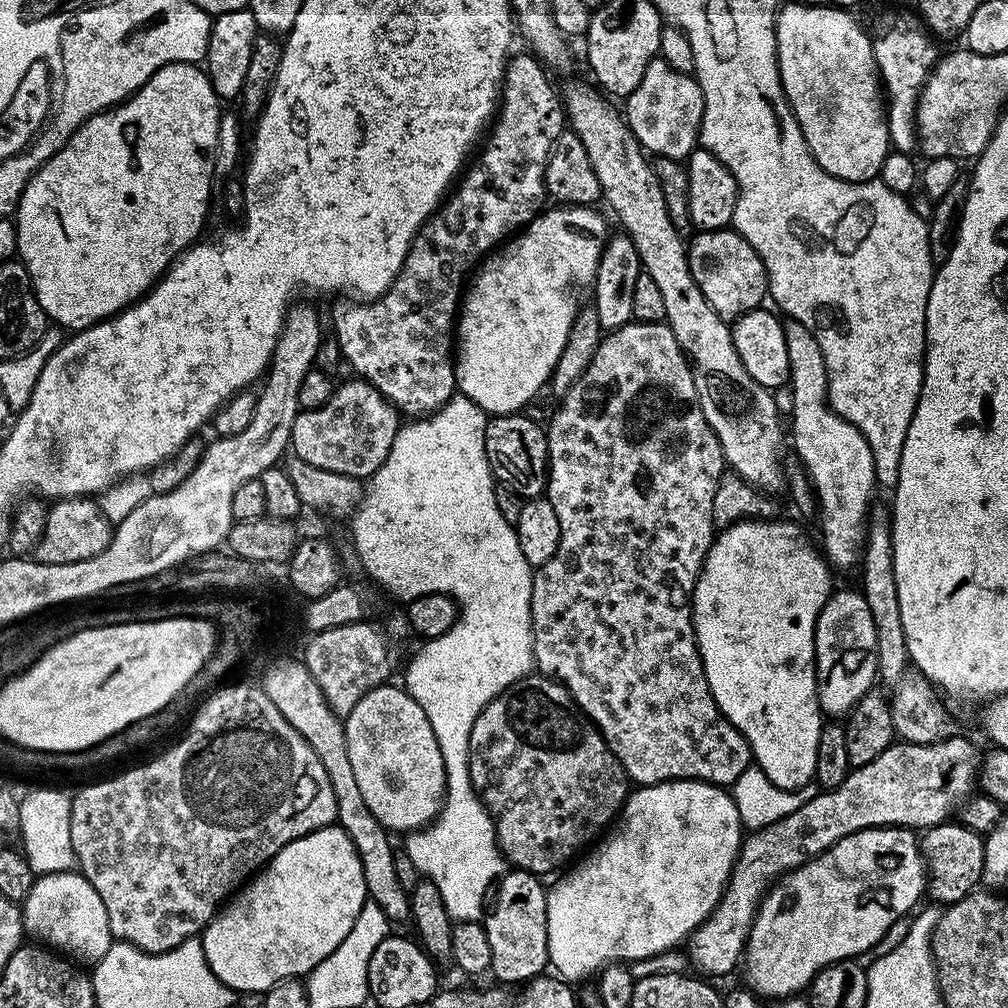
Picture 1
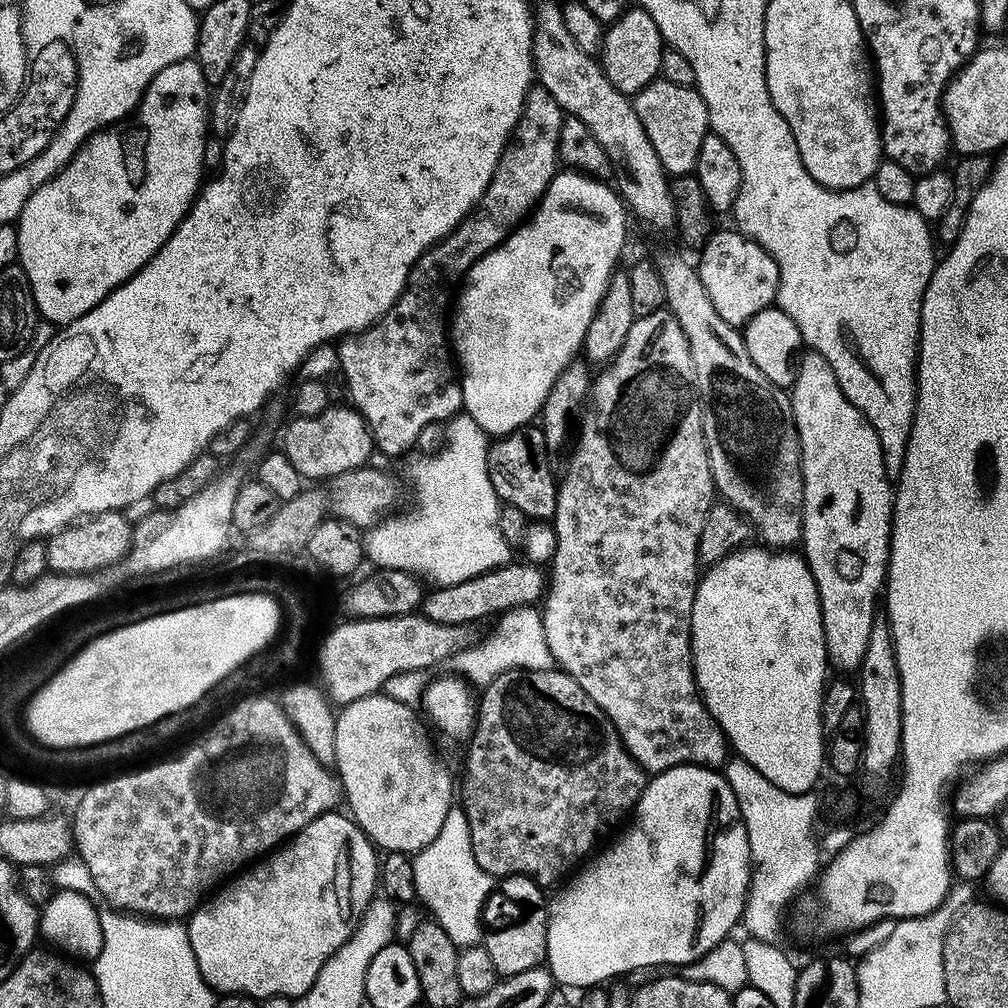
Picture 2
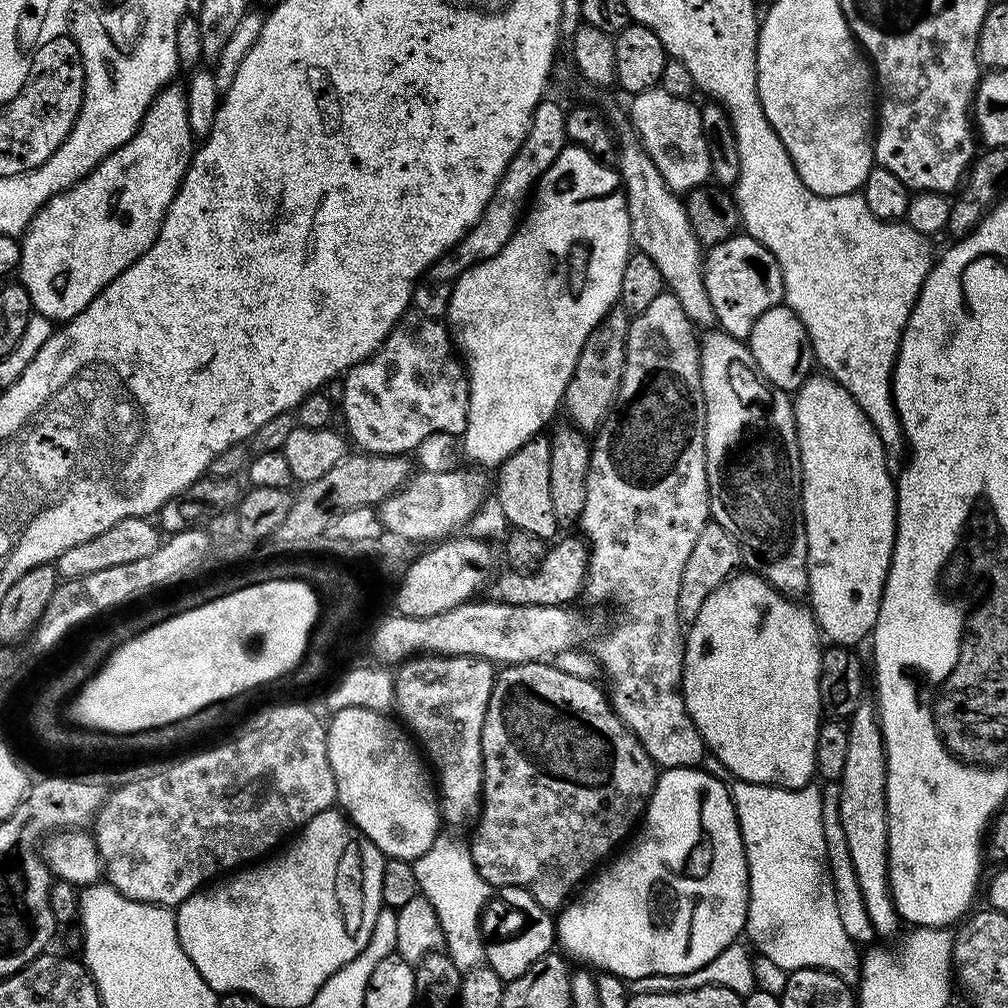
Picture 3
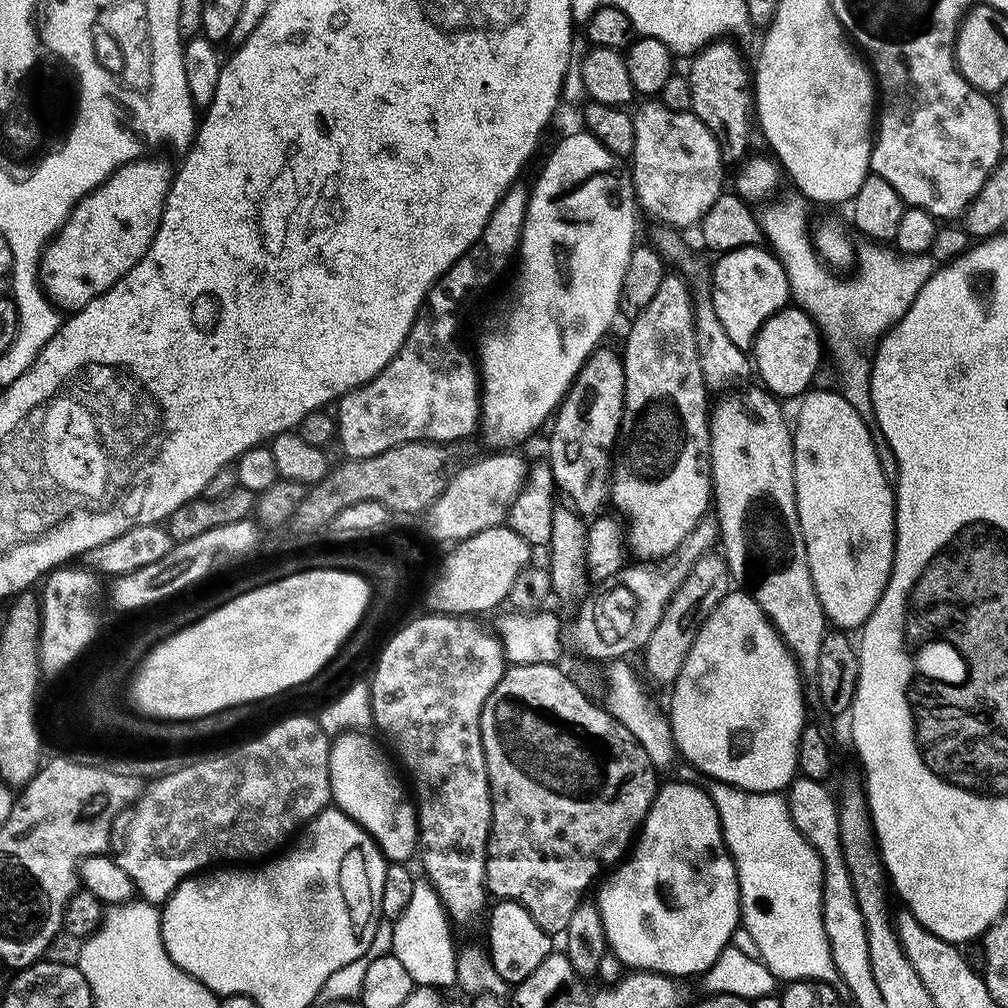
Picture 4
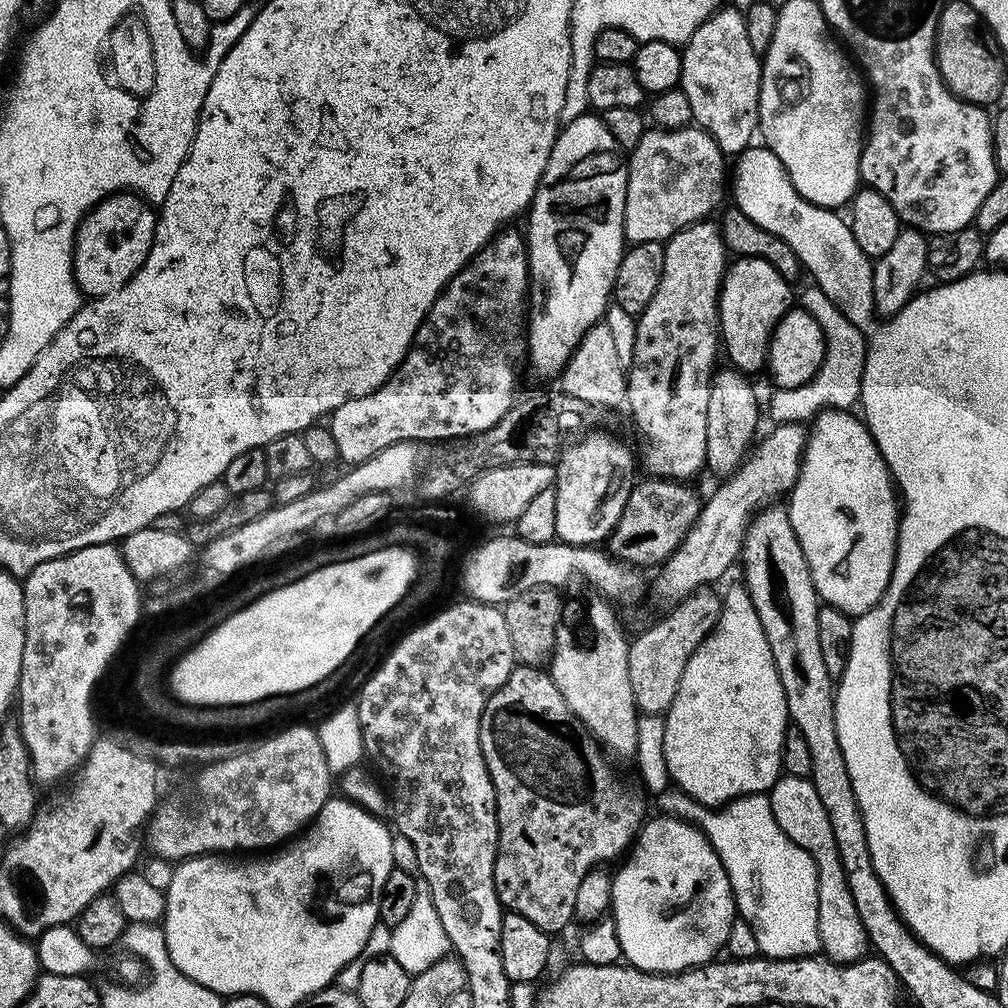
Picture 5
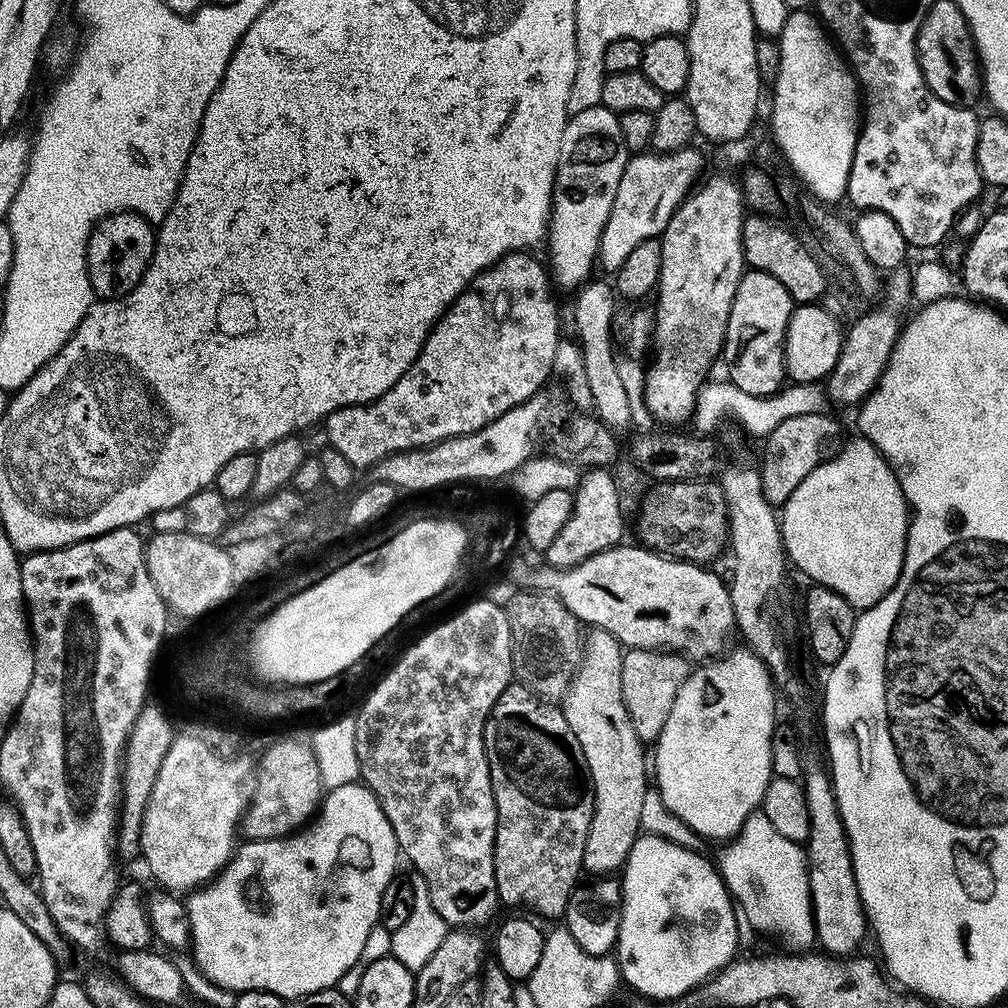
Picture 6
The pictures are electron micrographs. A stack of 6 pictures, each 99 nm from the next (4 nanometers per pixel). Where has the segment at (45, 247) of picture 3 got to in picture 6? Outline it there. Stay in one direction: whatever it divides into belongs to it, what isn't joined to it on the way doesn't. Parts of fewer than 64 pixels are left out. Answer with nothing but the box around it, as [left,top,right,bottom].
[88,212,156,300]

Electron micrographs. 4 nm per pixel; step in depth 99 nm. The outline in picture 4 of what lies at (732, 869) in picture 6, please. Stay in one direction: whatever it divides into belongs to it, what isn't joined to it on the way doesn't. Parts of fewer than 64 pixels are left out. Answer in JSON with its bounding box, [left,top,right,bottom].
[710,783,840,985]

